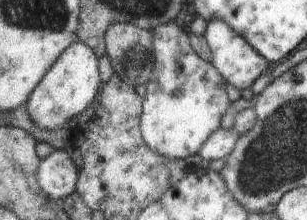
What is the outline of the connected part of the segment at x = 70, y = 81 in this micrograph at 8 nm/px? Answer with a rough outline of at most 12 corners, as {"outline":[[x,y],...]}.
{"outline":[[77,40],[25,105],[57,131],[99,91],[96,52]]}

